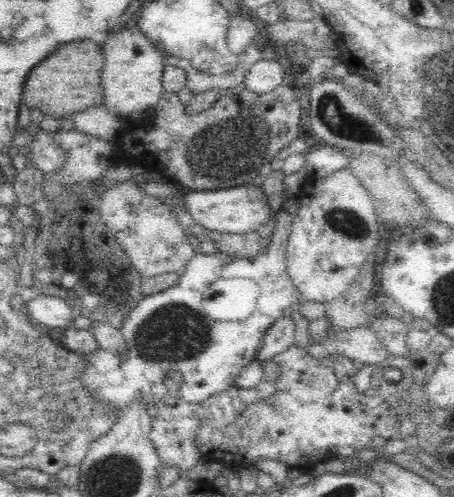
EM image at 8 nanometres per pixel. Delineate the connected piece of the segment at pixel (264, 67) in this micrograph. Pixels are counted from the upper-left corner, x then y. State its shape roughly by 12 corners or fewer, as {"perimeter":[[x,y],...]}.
{"perimeter":[[261,59],[246,72],[242,88],[260,95],[276,89],[285,65]]}

